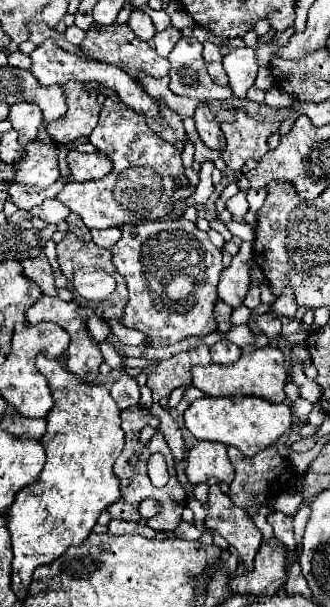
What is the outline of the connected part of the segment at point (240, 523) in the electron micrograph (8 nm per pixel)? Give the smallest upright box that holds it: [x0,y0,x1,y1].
[206,486,262,570]

